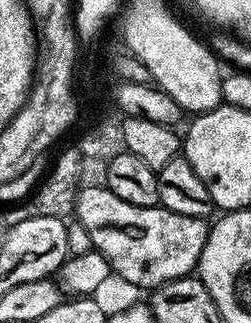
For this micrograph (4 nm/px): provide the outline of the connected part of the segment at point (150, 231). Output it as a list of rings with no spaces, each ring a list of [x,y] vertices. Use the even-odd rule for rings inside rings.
[[[83,187],[76,197],[76,218],[88,230],[94,248],[110,264],[110,271],[141,290],[153,290],[162,284],[191,275],[206,245],[208,224],[196,216],[176,214],[161,206],[141,208],[116,198],[112,190]]]

